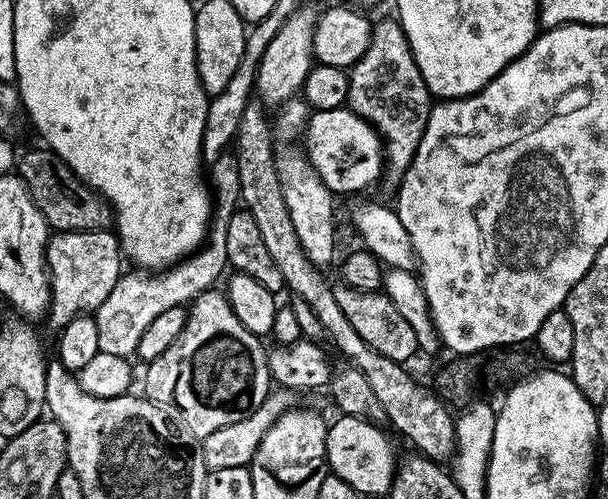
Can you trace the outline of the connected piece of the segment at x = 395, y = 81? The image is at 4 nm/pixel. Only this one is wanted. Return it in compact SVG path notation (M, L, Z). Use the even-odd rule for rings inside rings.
M377 20L372 25L370 46L348 69L348 74L347 106L373 125L383 141L383 152L387 157L383 164L384 183L400 185L405 171L415 158L415 150L419 150L419 142L427 130L427 122L435 103L423 82L423 74L419 74L419 66L413 60L400 20Z

